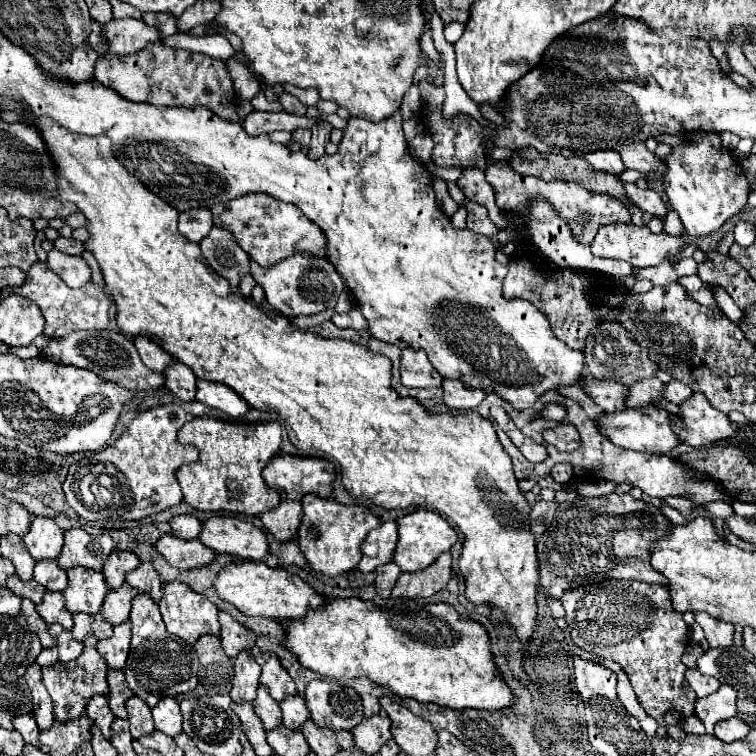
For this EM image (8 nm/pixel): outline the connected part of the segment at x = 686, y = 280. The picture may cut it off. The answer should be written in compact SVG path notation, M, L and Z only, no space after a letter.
M683 276L681 280L679 280L689 292L697 292L697 290L711 290L711 292L715 292L719 286L711 286L711 284L707 284L707 282L703 282L699 276Z

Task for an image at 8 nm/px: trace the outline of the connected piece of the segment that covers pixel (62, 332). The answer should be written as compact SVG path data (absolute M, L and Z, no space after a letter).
M37 260L31 270L27 272L27 284L19 288L3 288L1 298L7 294L19 294L25 298L31 298L43 312L45 318L45 336L49 338L61 338L77 330L105 330L109 324L109 306L111 300L107 298L105 292L101 292L93 282L87 282L83 288L71 290L67 284L41 260Z

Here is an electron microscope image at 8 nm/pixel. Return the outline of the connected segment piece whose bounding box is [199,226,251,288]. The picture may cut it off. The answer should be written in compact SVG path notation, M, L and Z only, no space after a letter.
M215 226L209 232L209 236L201 240L199 248L207 264L213 270L217 270L217 274L227 278L233 288L237 288L241 278L249 274L249 254L243 248L239 248L231 232Z

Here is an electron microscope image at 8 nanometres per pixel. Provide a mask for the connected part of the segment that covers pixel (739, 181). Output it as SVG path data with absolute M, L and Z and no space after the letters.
M695 132L687 136L691 140L689 146L675 146L673 152L667 156L667 176L663 178L665 192L669 198L671 208L679 214L685 230L689 236L707 236L715 230L719 230L727 218L731 218L735 212L739 212L747 204L747 178L741 170L741 166L731 158L731 152L721 146L721 138L717 132Z

